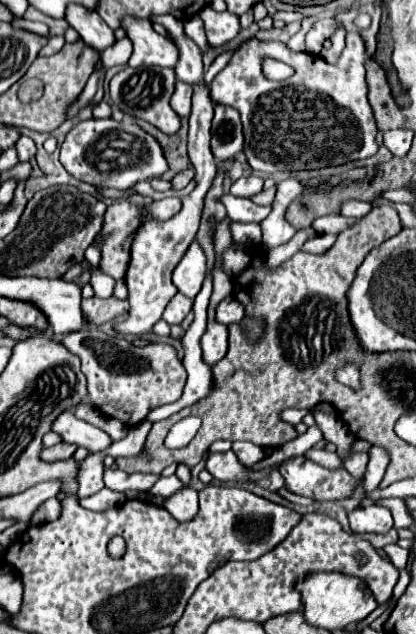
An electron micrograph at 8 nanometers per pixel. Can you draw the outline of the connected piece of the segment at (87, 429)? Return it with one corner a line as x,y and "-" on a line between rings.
64,411
52,425
56,433
62,435
66,443
76,443
78,447
86,447
90,453
100,453
112,445
112,439
102,429
80,421
72,411

